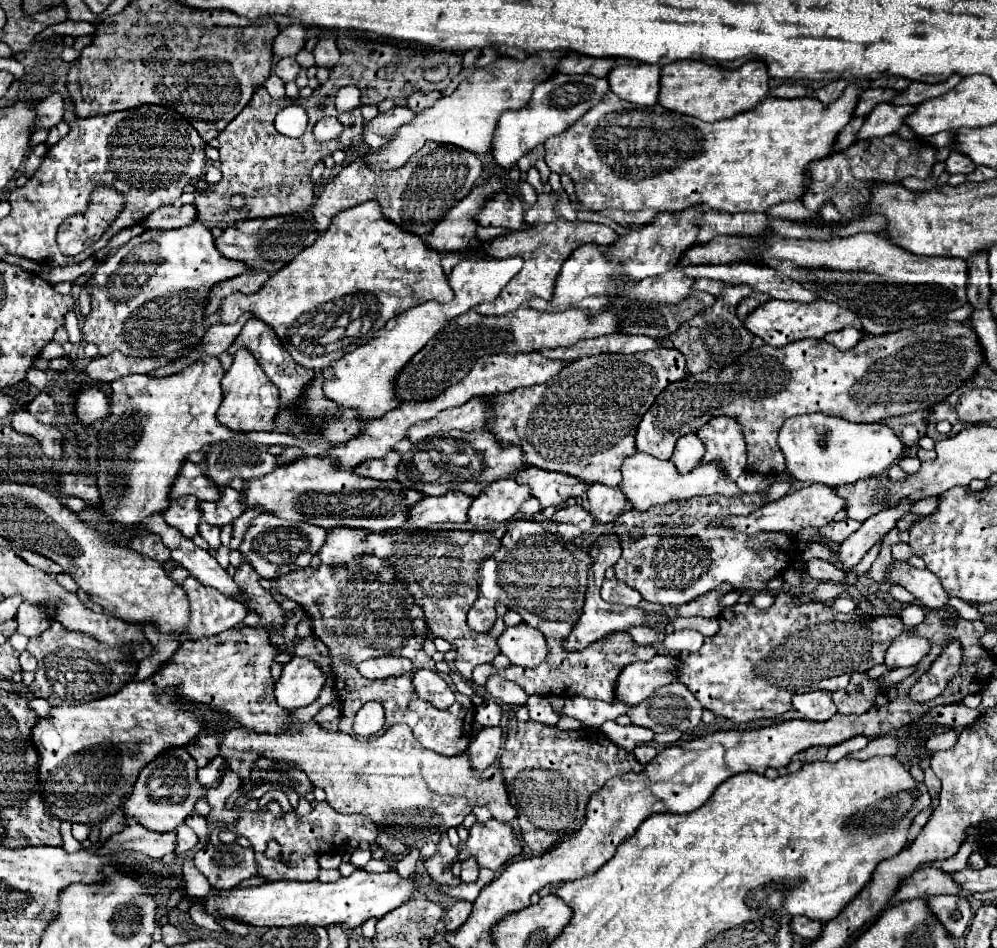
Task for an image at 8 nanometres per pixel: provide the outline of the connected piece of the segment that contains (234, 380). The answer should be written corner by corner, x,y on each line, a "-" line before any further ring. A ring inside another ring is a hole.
238,350
230,370
222,378
224,400
216,412
216,420
232,432
272,432
276,428
276,416
280,410
278,388
268,380
262,368
256,364
248,350

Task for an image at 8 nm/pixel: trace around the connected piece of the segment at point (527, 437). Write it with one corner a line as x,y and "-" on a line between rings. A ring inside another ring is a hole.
654,348
652,352
638,352
632,356
624,354
596,354
572,362
572,368
564,368
556,380
548,384
534,384
530,388
516,388
510,394
498,394
484,398
490,404
492,416
488,418
486,430
490,430
502,444
520,444
528,466
536,466
550,472
562,472
576,480
592,486
618,486
620,466
624,458
636,452
634,436
636,428
652,406
656,396
672,382
684,378
686,364
684,356
676,348

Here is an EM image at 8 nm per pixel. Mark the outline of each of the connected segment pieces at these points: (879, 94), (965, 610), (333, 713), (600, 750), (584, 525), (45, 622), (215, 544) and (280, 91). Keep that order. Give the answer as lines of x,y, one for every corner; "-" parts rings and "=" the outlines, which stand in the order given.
868,88
868,90
864,90
860,94
858,104
856,104
856,110
854,110
854,116
866,116
870,112
870,108
874,108
880,102
888,102
888,100
892,100
890,90
884,90
884,88
=
959,600
959,602
949,601
948,605
952,607
961,618
971,621
981,619
981,615
978,613
977,604
970,604
969,602
=
328,704
328,706
320,708
320,712
314,716
314,722
322,724
322,722
326,722
326,720
338,720
338,716
340,716
340,712
338,712
332,704
=
510,718
506,724
506,742
504,742
502,756
498,758
498,766
502,770
504,784
508,788
508,798
518,812
522,836
530,838
530,840
526,840
526,846
534,852
540,852
540,854
554,848
562,840
562,836
566,836
566,832
546,832
546,828
558,828
558,830
570,828
570,832
572,832
574,822
578,818
586,816
588,796
594,794
596,790
600,790
606,784
606,780
614,778
614,776
622,776
626,772
642,772
644,770
644,766
634,758
632,752
612,744
598,728
560,730
558,726
546,726
546,724
540,724
534,720
518,722
516,718
=
564,506
550,520
558,522
558,524
562,524
562,522
574,524
580,530
590,530
594,526
594,518
582,506
=
22,602
16,614
18,620
18,632
24,636
40,636
44,630
52,626
52,616
44,612
44,608
36,608
36,604
=
200,520
200,536
210,544
212,550
220,548
220,528
206,524
204,520
=
270,74
264,82
264,88
268,90
268,94
272,98
284,98
284,82
276,76
276,74

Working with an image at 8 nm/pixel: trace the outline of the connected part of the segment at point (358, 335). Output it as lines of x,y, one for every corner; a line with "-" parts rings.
364,202
360,206
352,206
344,212
338,212
330,228
320,234
310,248
300,252
300,292
296,292
298,272
286,274
272,276
258,292
250,296
242,296
240,292
226,296
218,308
220,322
232,324
238,320
238,316
250,312
254,318
266,322
276,332
276,336
280,338
280,342
290,352
296,364
310,370
322,370
332,360
338,360
344,354
366,344
380,328
384,328
384,322
410,310
412,306
430,300
450,302
454,298
448,286
448,278
440,266
438,252
428,248
420,236
402,232
396,224
388,222
376,202

